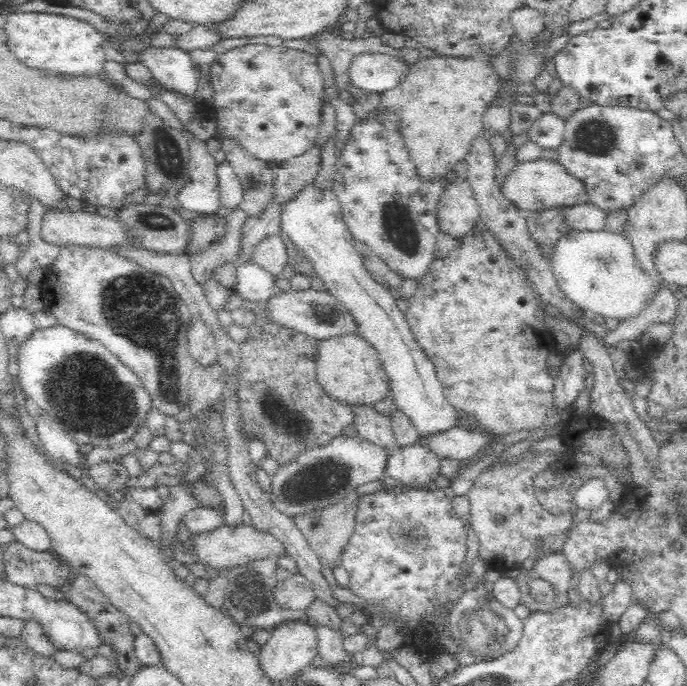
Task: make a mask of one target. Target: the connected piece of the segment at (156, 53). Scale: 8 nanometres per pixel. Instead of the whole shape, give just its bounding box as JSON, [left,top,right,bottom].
[144,48,198,100]

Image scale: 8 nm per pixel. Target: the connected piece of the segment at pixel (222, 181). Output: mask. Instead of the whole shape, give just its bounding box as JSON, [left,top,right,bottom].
[215,160,242,213]

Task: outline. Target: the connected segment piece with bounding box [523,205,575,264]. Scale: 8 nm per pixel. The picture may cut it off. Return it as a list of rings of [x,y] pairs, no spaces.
[[[554,205],[523,213],[525,231],[536,245],[539,255],[549,264],[556,252],[557,243],[575,230],[568,223],[571,206]]]

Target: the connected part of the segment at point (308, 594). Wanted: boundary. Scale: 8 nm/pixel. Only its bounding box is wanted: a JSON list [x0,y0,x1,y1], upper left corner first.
[274,574,317,611]

